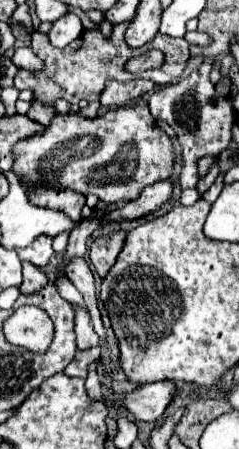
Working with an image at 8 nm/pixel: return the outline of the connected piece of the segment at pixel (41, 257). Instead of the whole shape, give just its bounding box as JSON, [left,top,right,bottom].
[17,236,53,268]

